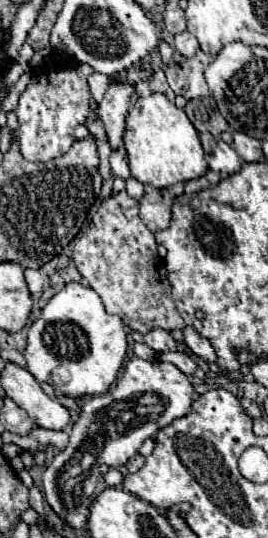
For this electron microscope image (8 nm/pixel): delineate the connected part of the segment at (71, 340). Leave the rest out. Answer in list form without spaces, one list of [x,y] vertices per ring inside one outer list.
[[[78,282],[66,284],[50,302],[42,308],[40,318],[28,330],[28,346],[24,350],[28,372],[36,376],[38,382],[48,382],[54,386],[56,394],[84,396],[84,394],[104,394],[112,382],[116,382],[122,362],[126,358],[126,332],[118,316],[104,310],[102,298],[90,288]]]

